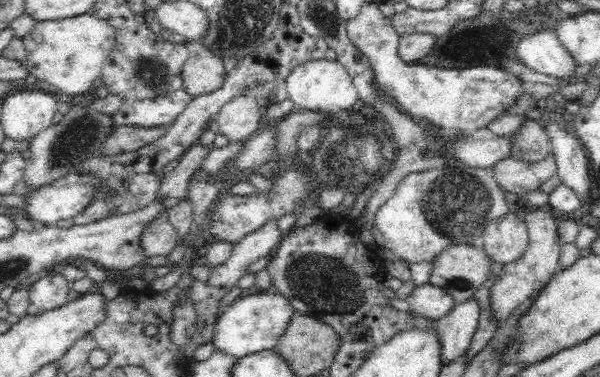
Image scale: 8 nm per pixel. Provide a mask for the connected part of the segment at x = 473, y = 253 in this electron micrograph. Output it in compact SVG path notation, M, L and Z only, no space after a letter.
M478 244L446 247L435 258L428 283L447 291L456 304L462 303L489 279L491 260Z

